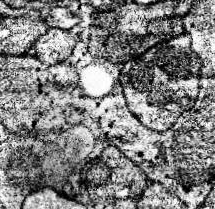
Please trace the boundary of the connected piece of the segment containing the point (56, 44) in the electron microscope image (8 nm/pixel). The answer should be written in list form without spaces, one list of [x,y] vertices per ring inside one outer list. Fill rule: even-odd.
[[[48,29],[42,37],[38,37],[34,41],[34,51],[36,57],[48,65],[56,65],[60,61],[64,61],[74,45],[78,43],[78,35],[66,31],[66,29]]]

